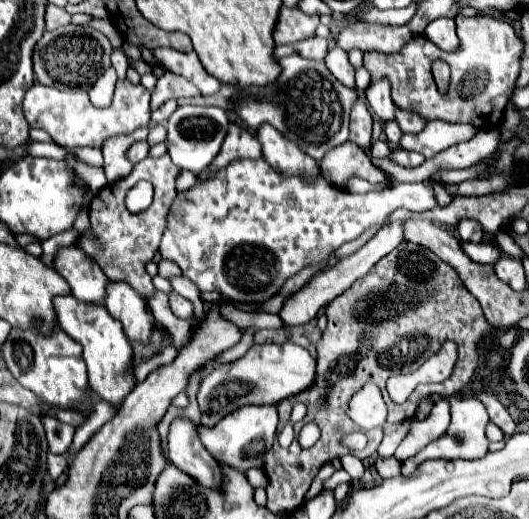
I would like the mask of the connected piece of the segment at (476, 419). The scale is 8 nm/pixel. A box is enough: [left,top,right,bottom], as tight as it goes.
[402,396,490,476]

